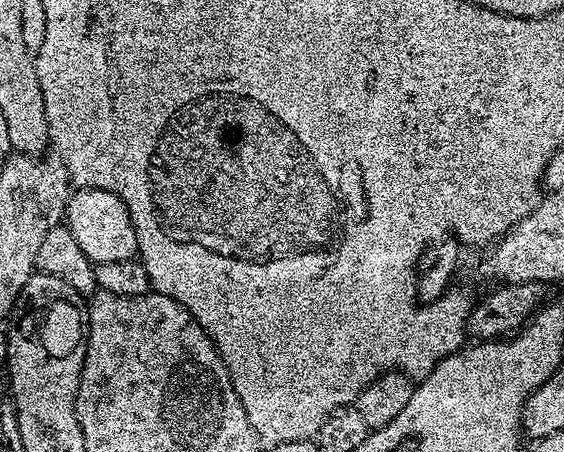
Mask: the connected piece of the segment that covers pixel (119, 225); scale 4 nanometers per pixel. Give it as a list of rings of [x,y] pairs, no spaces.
[[[78,188],[70,196],[63,221],[89,262],[103,264],[132,261],[138,256],[137,236],[131,223],[131,215],[123,199],[119,199],[119,195],[111,191]]]

